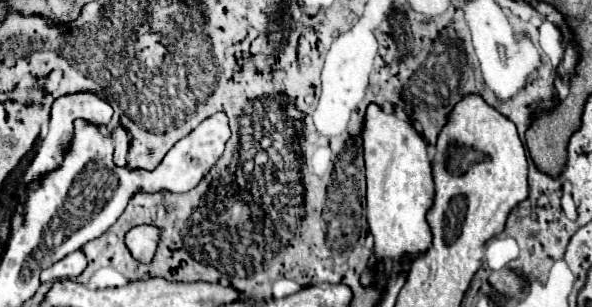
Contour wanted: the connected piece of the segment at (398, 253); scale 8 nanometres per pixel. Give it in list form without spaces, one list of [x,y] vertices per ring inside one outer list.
[[[369,105],[361,135],[367,175],[367,223],[375,239],[367,271],[361,275],[361,285],[385,291],[387,285],[405,271],[403,263],[407,257],[413,261],[431,247],[433,235],[427,223],[427,211],[433,207],[435,187],[427,141],[419,137],[407,121],[399,119],[395,113],[387,115],[377,105]]]

